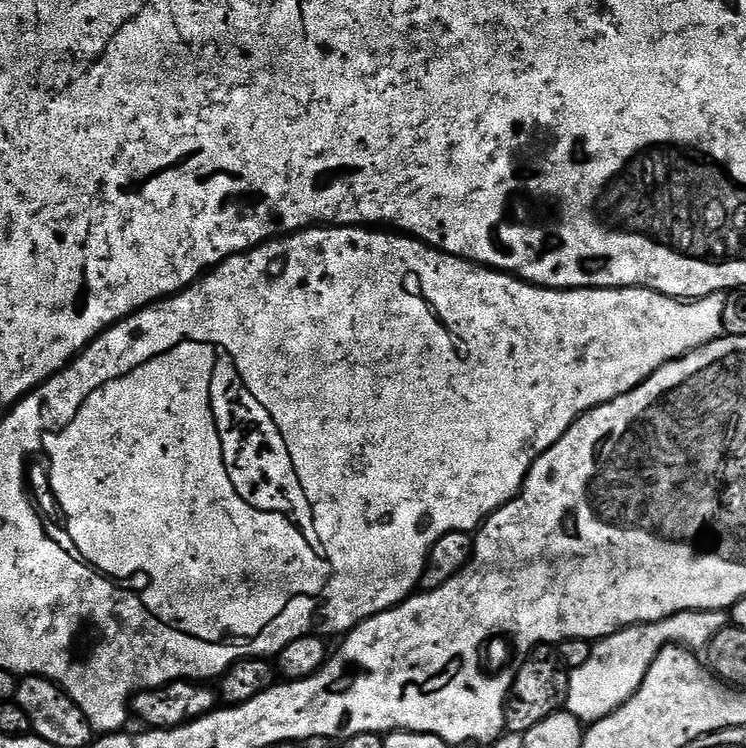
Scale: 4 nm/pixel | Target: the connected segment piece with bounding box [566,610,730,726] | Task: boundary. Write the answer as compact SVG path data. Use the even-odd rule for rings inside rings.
M724 610L679 612L653 624L632 624L629 628L603 636L593 643L590 659L569 671L566 710L585 726L597 724L602 718L614 714L618 706L636 693L638 686L642 686L642 678L646 678L646 670L650 670L654 658L658 658L663 648L683 646L689 650L707 649L710 641L729 624L729 613Z

